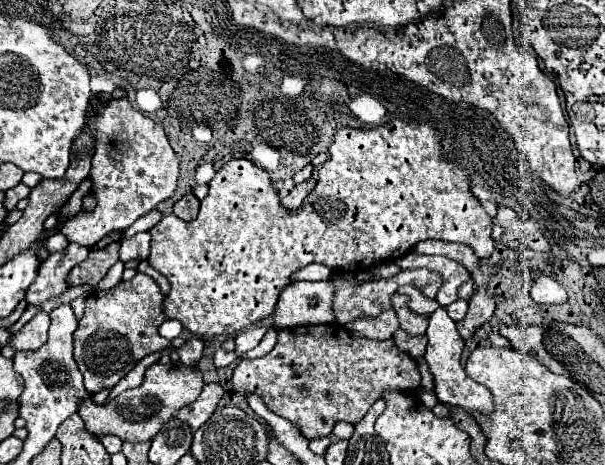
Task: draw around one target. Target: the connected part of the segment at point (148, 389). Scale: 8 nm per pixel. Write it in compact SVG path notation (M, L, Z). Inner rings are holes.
M154 363L146 369L144 381L140 387L128 389L114 397L110 403L94 403L92 395L86 395L78 401L78 415L84 419L86 429L96 437L102 435L118 435L122 441L152 441L152 437L160 431L160 427L170 421L178 409L196 401L202 391L202 373L196 367L188 367L184 363Z

